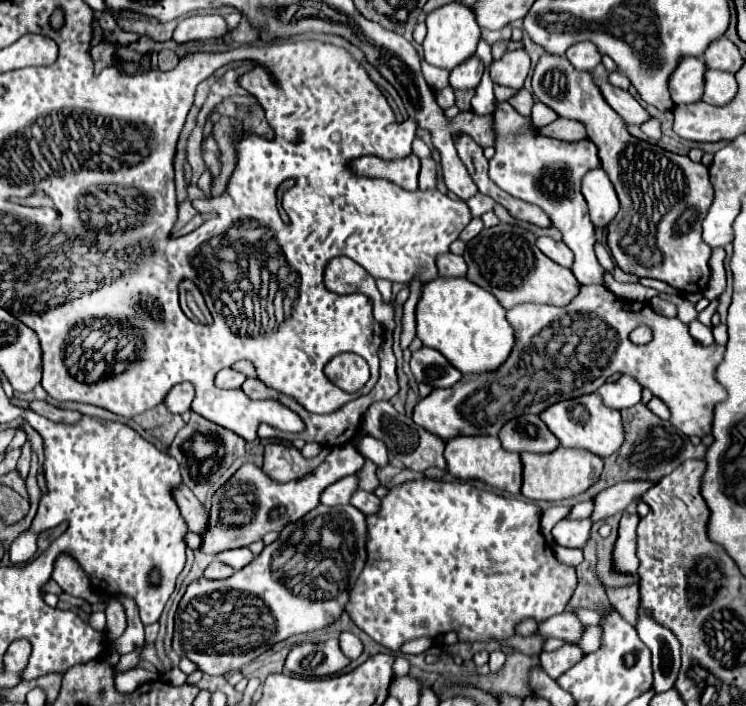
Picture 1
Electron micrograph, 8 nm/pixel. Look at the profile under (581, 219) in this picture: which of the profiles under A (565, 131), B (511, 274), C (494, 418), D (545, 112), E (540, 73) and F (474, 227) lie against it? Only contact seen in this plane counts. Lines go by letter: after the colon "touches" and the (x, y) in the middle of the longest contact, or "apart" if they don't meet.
A: touches (559, 138)
B: touches (575, 276)
C: touches (593, 284)
D: touches (533, 122)
E: touches (598, 150)
F: apart

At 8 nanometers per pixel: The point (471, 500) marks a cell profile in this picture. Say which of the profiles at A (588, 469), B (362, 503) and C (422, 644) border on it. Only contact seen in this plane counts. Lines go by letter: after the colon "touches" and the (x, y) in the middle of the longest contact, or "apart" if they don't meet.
A: touches (529, 500)
B: touches (378, 509)
C: touches (416, 638)

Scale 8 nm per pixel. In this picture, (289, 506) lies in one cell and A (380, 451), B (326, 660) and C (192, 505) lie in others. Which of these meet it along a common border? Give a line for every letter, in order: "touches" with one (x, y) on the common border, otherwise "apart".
A: touches (358, 451)
B: apart
C: touches (208, 522)

